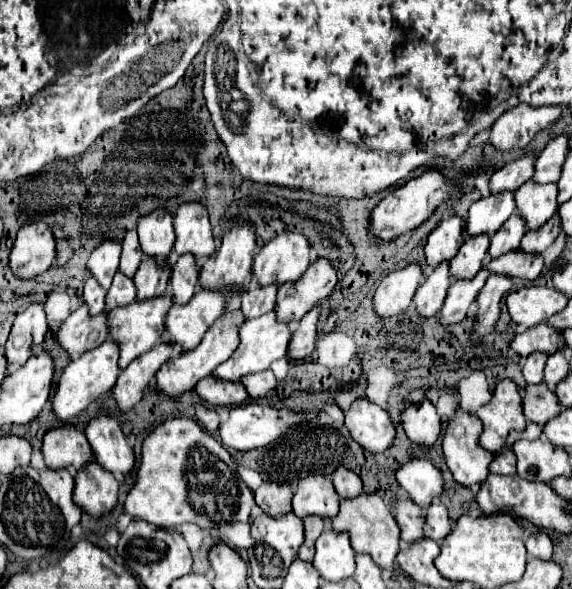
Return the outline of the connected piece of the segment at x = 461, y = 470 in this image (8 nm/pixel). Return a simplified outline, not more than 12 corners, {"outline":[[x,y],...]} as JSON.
{"outline":[[457,409],[443,455],[457,483],[485,483],[493,453],[479,445],[481,421]]}

